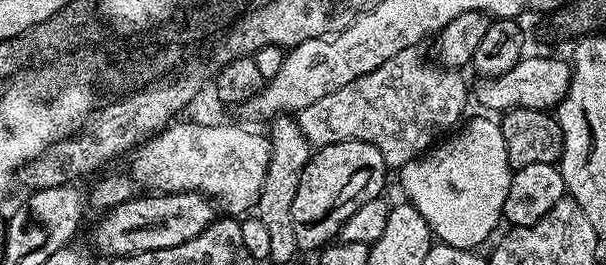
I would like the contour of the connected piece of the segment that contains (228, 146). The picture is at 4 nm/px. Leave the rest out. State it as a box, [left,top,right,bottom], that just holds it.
[130,121,270,215]

